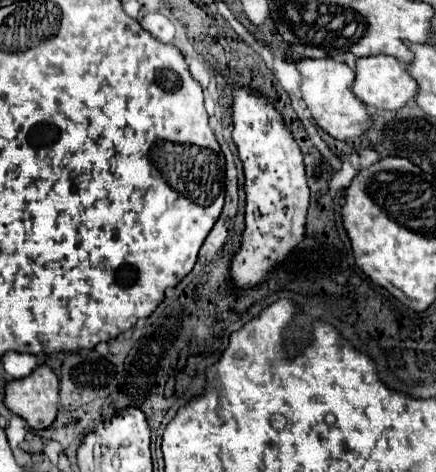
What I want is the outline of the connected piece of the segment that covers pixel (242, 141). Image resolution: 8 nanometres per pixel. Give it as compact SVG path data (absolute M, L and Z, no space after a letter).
M243 88L235 90L233 122L233 142L237 144L245 168L247 212L243 242L231 262L231 280L239 288L249 288L263 282L267 272L285 260L299 240L303 240L309 186L297 142L291 132L287 132L281 114L265 102L263 96Z

